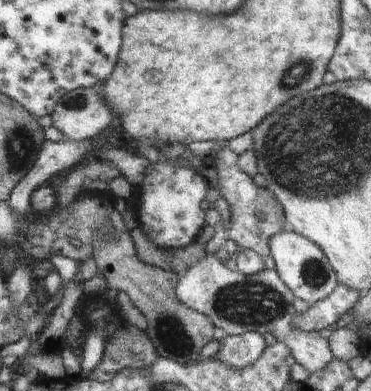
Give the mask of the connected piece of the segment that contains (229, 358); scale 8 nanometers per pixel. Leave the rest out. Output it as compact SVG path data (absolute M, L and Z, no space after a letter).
M248 331L241 335L227 335L219 342L217 358L231 368L243 368L257 361L263 354L266 342L259 332Z

